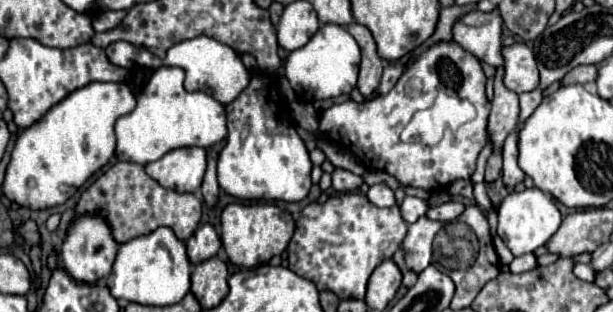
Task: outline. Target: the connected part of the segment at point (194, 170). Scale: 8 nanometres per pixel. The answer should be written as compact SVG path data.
M182 147L168 151L162 159L146 165L146 173L154 177L166 189L178 193L194 193L202 185L206 171L206 149Z

